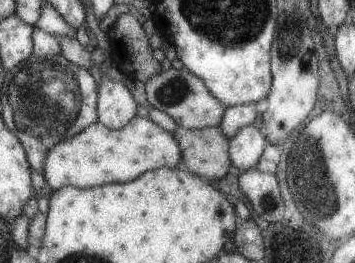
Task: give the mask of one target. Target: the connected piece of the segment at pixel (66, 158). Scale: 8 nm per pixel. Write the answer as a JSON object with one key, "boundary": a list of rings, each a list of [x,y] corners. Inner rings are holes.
{"boundary":[[[138,116],[117,130],[104,127],[100,122],[91,123],[80,133],[55,143],[45,155],[41,174],[52,190],[62,186],[89,188],[106,183],[129,182],[148,170],[179,167],[180,161],[181,150],[174,136],[147,117]]]}

